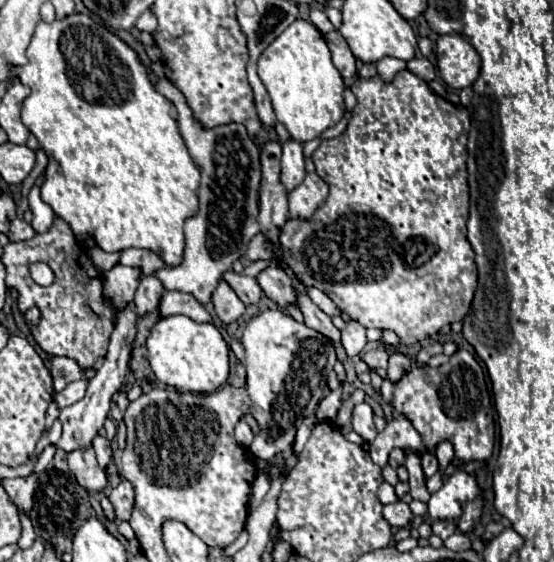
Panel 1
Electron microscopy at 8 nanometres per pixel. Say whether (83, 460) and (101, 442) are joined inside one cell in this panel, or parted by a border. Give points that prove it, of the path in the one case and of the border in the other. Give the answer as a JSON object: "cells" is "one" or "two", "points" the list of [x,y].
{"cells":"two","points":[[92,446],[99,467],[101,469],[107,470]]}

